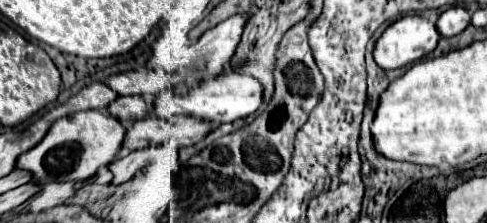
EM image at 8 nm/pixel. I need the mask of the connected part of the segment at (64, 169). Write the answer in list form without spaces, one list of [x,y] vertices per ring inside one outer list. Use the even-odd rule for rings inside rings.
[[[102,110],[76,112],[72,116],[56,120],[44,140],[40,140],[40,144],[36,144],[34,148],[30,148],[30,152],[24,152],[18,158],[16,168],[32,172],[32,180],[38,186],[46,186],[48,182],[88,180],[98,172],[98,168],[114,160],[114,156],[122,148],[124,134],[126,128]]]

